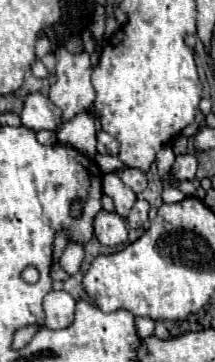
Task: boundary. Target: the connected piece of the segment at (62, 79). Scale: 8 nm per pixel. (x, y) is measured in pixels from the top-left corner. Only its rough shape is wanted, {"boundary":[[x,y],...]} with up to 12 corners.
{"boundary":[[60,47],[49,99],[62,120],[90,112],[90,54]]}

